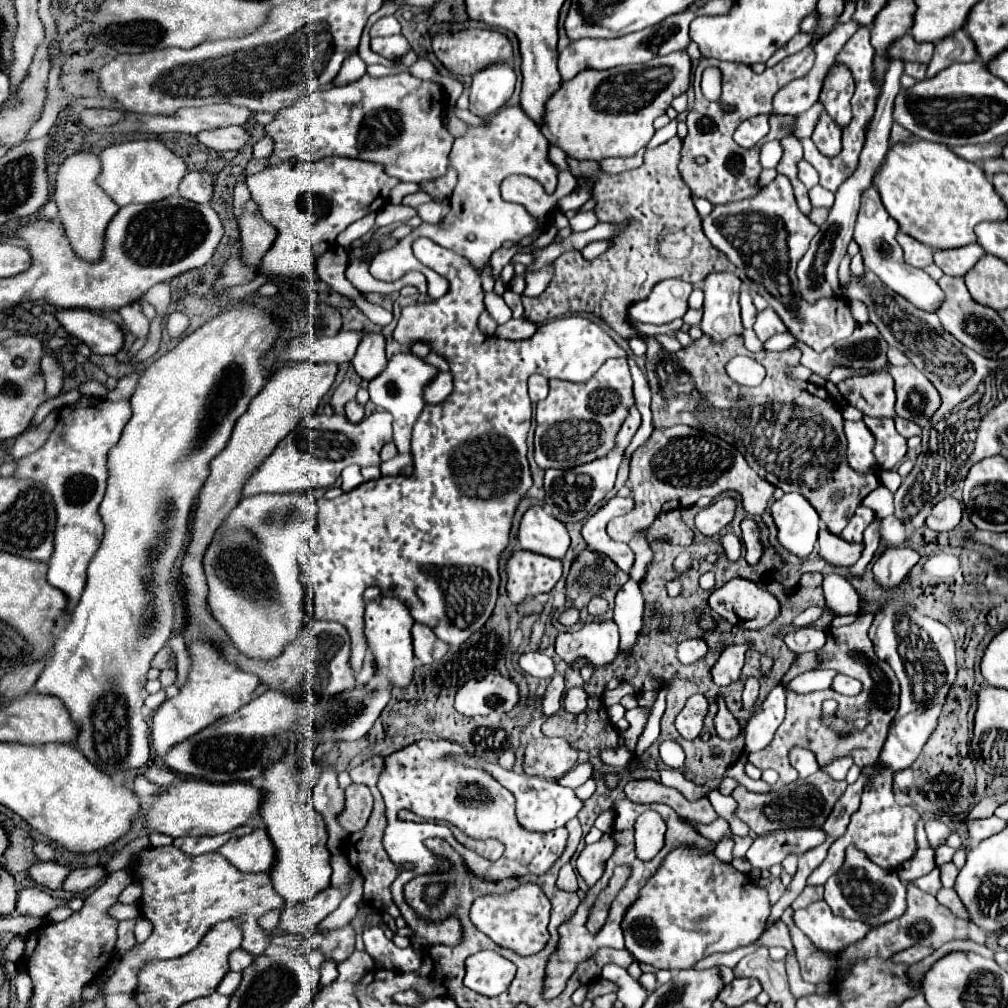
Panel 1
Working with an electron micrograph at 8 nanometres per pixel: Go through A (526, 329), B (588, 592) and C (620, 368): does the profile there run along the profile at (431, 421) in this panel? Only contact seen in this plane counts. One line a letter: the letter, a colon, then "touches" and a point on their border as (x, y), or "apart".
A: touches (517, 339)
B: apart
C: touches (592, 376)

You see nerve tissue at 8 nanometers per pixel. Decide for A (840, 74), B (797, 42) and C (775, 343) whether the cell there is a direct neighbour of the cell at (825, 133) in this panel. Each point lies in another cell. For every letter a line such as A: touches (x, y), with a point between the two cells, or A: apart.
A: touches (832, 119)
B: apart
C: apart

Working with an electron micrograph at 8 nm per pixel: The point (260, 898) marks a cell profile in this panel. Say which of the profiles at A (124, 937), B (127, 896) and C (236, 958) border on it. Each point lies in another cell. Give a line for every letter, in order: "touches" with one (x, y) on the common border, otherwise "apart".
A: touches (128, 950)
B: touches (141, 893)
C: touches (247, 951)

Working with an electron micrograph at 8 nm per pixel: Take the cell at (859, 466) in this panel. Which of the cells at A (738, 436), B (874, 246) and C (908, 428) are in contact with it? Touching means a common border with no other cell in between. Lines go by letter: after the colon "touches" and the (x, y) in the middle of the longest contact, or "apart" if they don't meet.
A: touches (858, 472)
B: apart
C: apart

